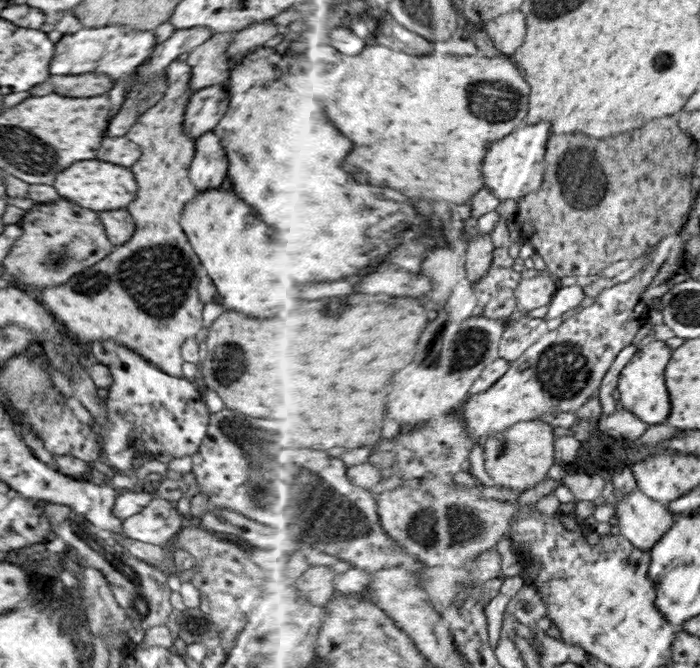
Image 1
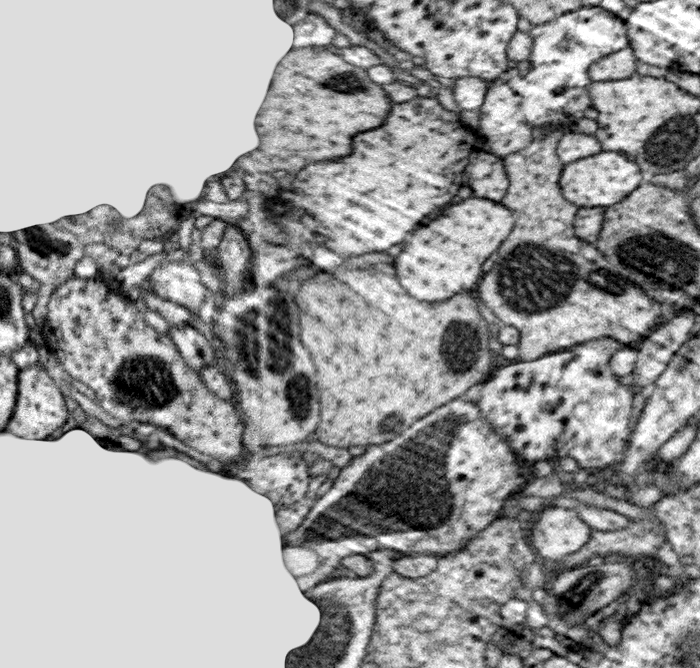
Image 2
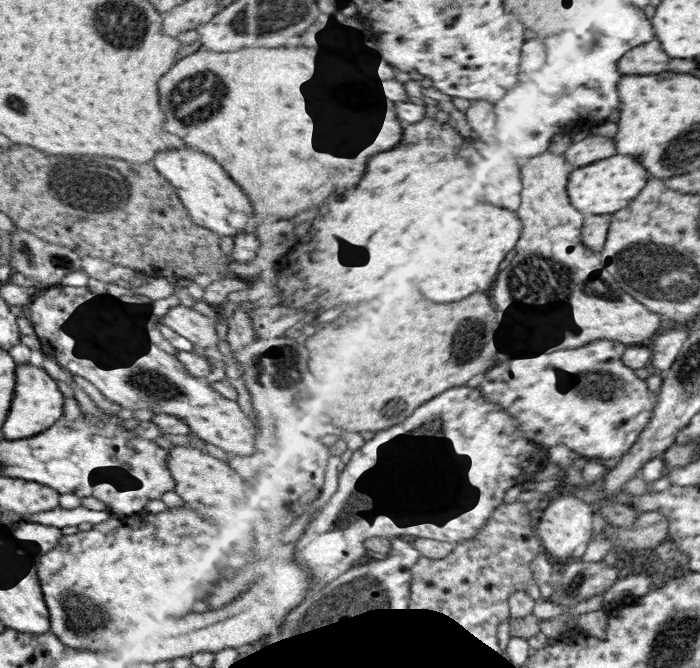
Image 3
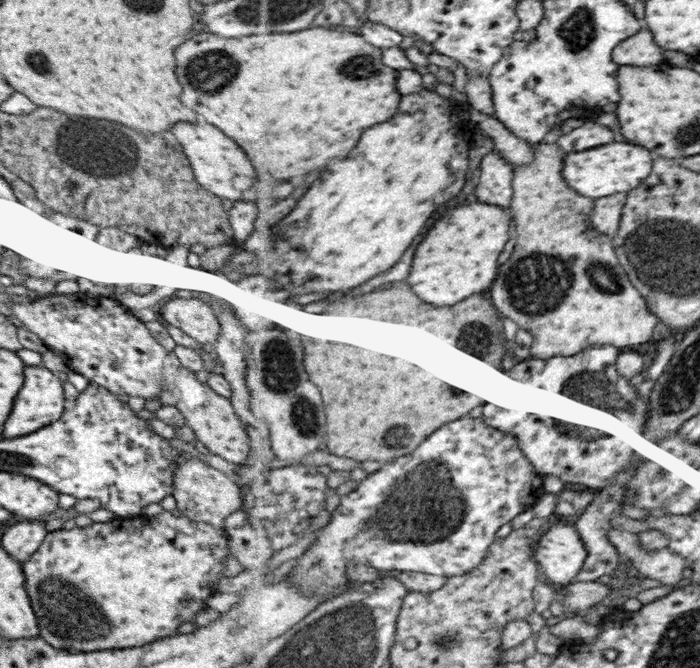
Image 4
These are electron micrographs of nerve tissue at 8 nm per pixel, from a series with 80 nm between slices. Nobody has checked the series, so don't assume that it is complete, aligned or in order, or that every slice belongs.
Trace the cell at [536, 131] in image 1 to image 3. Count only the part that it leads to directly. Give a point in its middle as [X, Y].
[211, 201]

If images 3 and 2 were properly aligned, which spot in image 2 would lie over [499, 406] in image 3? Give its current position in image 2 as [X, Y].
[500, 419]

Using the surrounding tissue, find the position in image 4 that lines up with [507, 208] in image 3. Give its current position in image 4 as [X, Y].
[498, 198]

